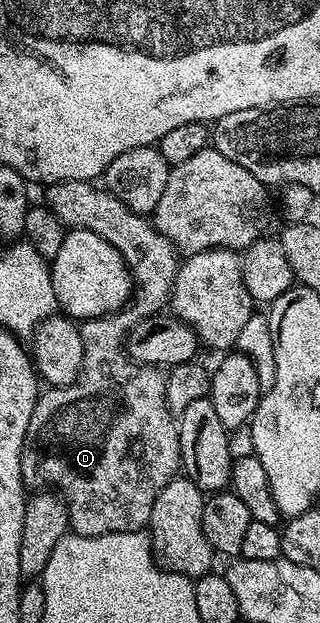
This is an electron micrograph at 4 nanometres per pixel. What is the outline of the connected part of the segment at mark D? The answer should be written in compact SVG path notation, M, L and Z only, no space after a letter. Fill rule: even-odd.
M55 181L54 184L47 186L46 192L48 192L48 198L46 198L48 209L54 211L54 215L58 215L58 219L62 219L65 227L69 230L85 229L86 231L94 231L94 235L102 235L102 239L106 239L106 243L110 243L110 247L114 247L118 251L118 255L122 255L126 267L132 273L134 288L132 296L124 308L105 317L95 317L83 322L79 326L82 347L84 348L84 370L80 372L79 381L74 385L49 388L47 391L41 392L40 396L36 398L34 415L30 415L30 427L26 427L26 439L22 443L22 479L29 490L44 491L51 487L59 492L65 503L68 504L68 524L71 532L83 537L110 535L111 533L135 533L147 526L150 519L150 511L154 511L154 499L158 499L158 491L162 491L162 487L166 487L166 483L170 483L173 477L181 472L182 462L180 460L180 430L178 428L178 421L172 410L169 409L168 400L166 399L165 370L155 365L139 365L137 361L133 361L128 355L126 342L128 332L139 321L147 317L156 316L157 313L161 312L169 304L178 268L178 254L170 243L170 239L166 239L166 235L157 233L155 225L152 224L147 216L130 211L130 207L126 207L126 203L118 200L109 189L104 188L103 184L91 181Z

